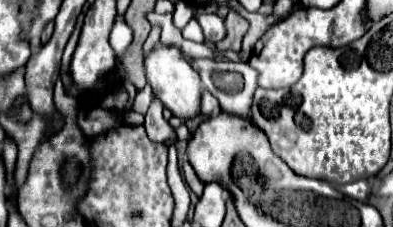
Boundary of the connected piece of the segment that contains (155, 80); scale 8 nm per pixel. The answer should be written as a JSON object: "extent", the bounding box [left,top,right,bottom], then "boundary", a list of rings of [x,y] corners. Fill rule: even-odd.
{"extent":[145,45,203,119],"boundary":[[[167,45],[167,47],[155,47],[147,57],[145,57],[145,73],[147,73],[147,83],[151,85],[153,93],[161,99],[161,103],[179,119],[191,119],[199,113],[199,101],[203,93],[203,85],[199,81],[199,73],[187,63],[183,57],[181,49]]]}

